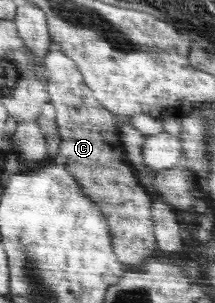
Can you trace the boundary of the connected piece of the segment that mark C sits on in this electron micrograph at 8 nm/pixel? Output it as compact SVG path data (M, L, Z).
M51 40L51 51L47 54L47 59L44 60L44 68L47 70L46 80L49 86L50 103L56 112L56 123L59 127L61 137L61 150L58 159L64 162L68 171L72 173L79 184L84 189L84 193L91 200L95 200L101 212L105 212L105 216L109 218L109 228L113 234L113 249L116 256L119 258L123 266L141 265L139 260L153 257L155 248L155 236L153 236L153 220L151 214L151 198L149 194L141 188L133 164L129 162L128 152L125 152L125 145L121 140L121 129L117 126L118 116L114 115L110 110L105 110L105 107L96 98L93 98L92 90L89 90L88 85L81 78L80 69L74 60L71 60L63 49L55 41Z

